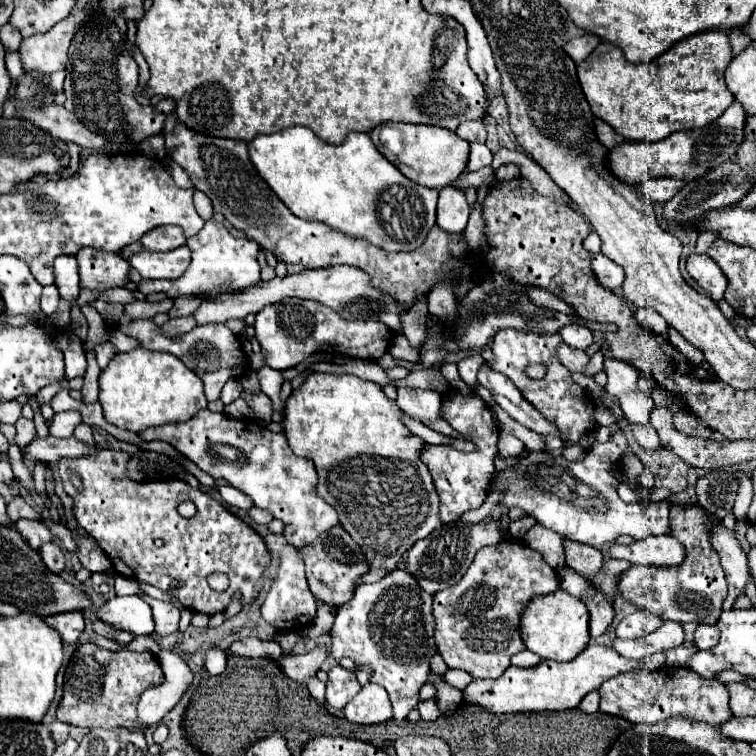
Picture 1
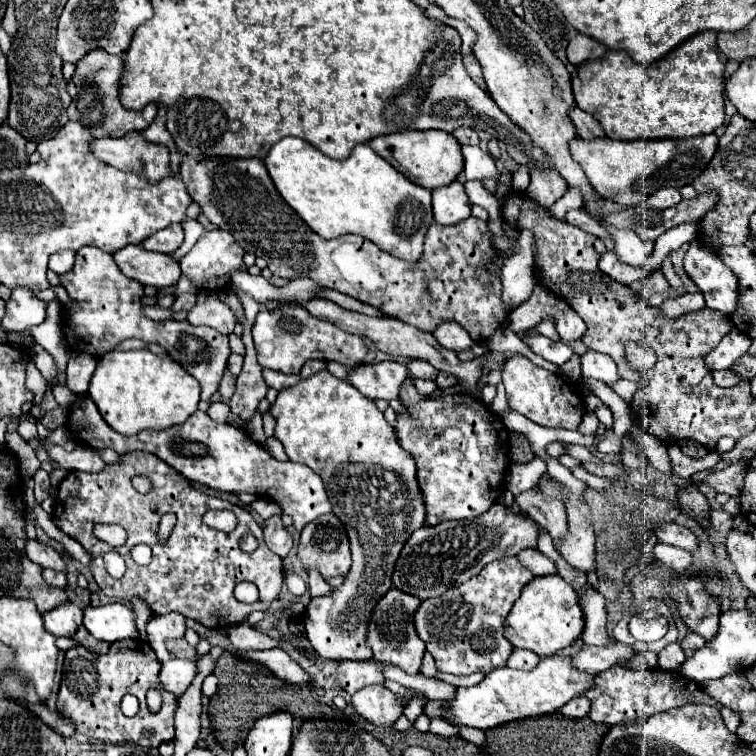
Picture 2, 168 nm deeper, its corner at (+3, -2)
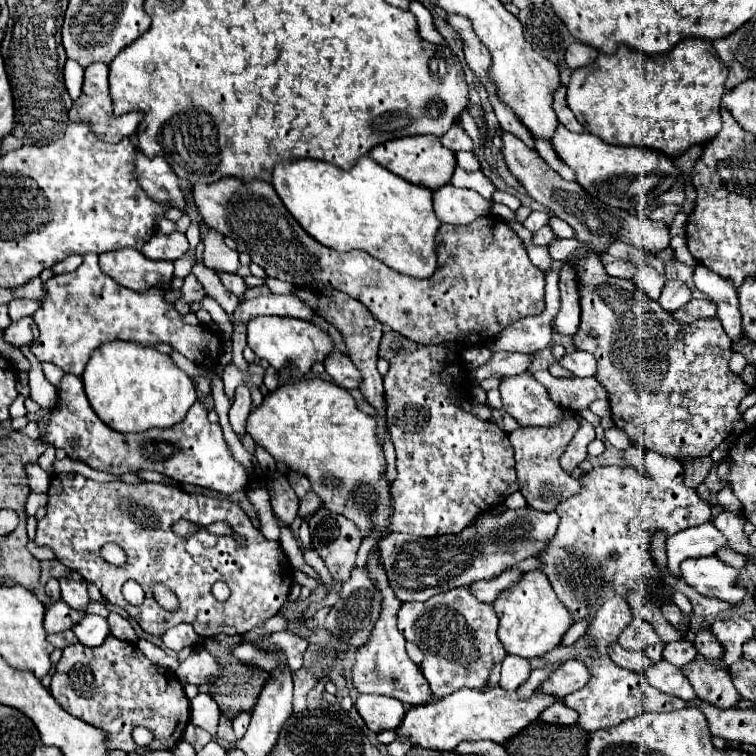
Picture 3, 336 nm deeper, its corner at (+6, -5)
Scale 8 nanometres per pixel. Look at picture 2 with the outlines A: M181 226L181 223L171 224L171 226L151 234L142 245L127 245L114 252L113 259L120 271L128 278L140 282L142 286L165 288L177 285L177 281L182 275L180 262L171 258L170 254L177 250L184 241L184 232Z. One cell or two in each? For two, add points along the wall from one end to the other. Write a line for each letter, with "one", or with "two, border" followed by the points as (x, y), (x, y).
A: two, border (141, 245), (149, 250), (169, 255)

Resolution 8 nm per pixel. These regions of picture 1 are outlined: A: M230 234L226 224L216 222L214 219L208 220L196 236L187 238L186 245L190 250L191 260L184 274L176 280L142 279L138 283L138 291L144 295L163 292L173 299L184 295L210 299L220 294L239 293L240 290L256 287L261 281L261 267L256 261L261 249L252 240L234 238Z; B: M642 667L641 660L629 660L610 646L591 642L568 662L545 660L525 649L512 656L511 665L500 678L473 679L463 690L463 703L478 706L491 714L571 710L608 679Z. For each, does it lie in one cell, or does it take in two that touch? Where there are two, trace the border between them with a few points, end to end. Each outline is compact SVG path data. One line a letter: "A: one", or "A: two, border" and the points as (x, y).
A: one
B: two, border (543, 659), (532, 667), (510, 665)

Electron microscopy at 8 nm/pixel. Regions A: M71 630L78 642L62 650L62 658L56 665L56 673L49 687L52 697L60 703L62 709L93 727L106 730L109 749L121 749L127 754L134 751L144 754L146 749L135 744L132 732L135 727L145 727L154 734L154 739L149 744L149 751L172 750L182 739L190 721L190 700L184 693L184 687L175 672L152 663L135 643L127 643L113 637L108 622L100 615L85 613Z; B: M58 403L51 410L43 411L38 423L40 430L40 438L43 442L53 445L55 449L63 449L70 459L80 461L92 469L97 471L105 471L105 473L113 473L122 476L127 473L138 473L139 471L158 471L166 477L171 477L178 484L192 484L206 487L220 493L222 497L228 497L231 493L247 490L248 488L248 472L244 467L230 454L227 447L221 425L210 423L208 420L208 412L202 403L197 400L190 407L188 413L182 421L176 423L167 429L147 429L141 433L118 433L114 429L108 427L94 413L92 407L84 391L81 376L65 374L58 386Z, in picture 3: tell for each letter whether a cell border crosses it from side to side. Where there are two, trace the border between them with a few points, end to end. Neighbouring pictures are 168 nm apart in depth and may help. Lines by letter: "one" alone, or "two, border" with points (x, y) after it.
A: two, border (109, 633), (99, 645), (94, 647), (78, 642)
B: one

